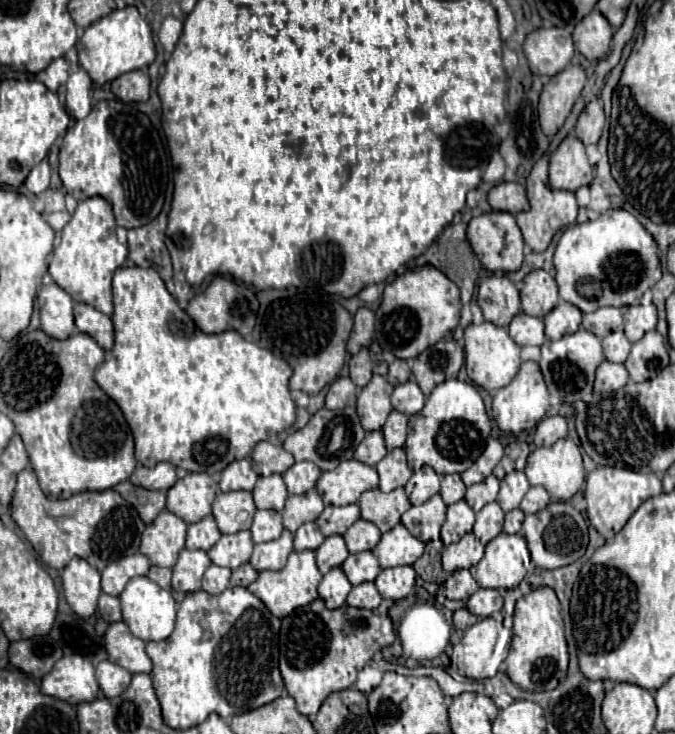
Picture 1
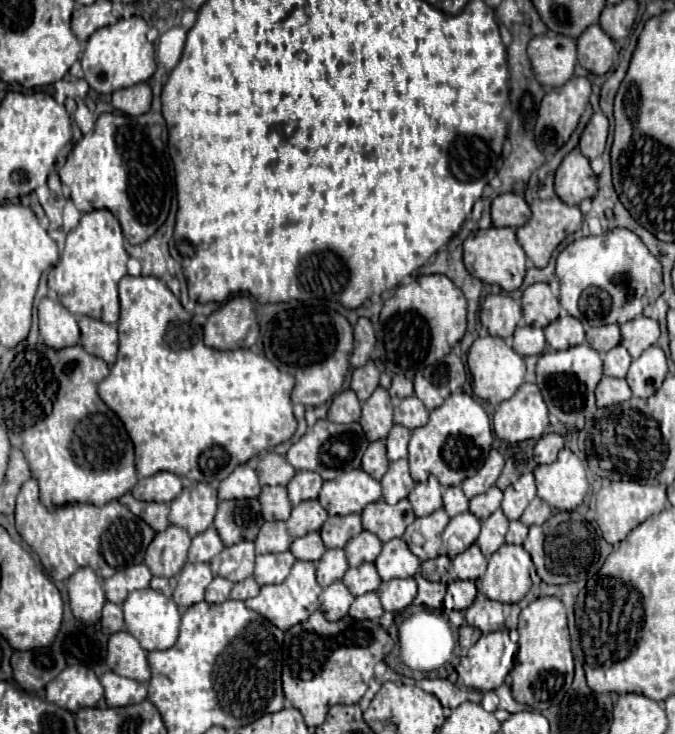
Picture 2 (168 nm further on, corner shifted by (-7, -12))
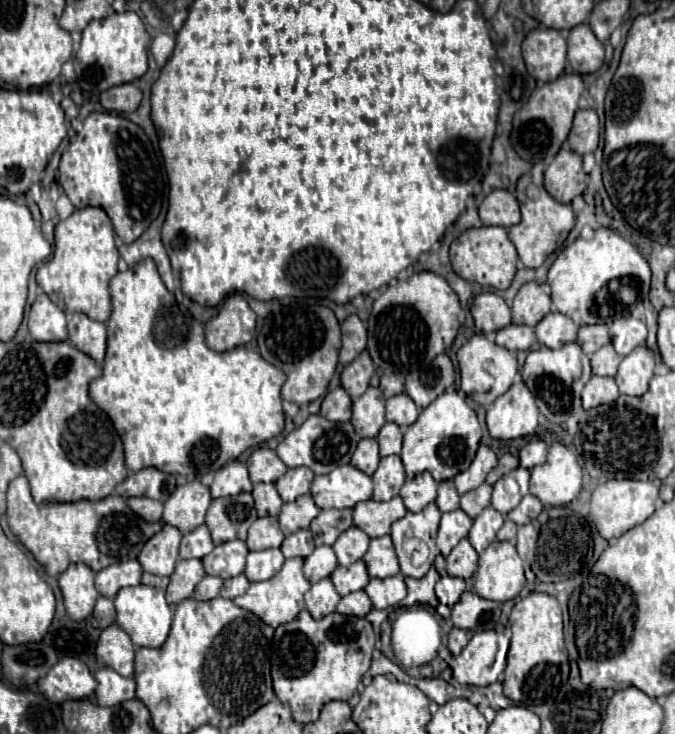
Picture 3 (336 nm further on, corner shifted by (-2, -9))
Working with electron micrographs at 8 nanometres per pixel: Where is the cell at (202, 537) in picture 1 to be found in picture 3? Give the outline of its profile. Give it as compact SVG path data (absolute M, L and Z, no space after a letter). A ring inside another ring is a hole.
M201 525L199 529L193 529L191 533L183 535L179 557L181 559L191 559L191 557L203 559L205 555L209 555L213 551L213 547L215 545L213 545L213 539L211 539L207 525Z

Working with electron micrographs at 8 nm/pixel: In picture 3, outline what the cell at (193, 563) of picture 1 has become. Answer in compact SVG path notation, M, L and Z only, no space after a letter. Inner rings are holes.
M187 559L177 561L177 567L171 575L171 583L167 587L167 601L169 603L181 603L183 599L193 597L193 591L197 583L205 577L205 569L201 559Z

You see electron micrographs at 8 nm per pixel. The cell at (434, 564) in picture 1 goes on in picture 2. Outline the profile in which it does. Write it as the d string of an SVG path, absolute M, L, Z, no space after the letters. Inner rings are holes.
M438 556L434 560L422 562L422 576L426 576L432 582L446 584L450 580L448 568L450 568L450 558L448 556Z

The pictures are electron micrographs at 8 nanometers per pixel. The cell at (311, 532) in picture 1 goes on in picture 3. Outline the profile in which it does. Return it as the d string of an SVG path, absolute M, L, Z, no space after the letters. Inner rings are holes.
M301 529L301 531L285 537L285 541L281 545L281 551L287 559L307 557L313 553L313 549L315 549L315 543L313 543L313 535L309 529Z

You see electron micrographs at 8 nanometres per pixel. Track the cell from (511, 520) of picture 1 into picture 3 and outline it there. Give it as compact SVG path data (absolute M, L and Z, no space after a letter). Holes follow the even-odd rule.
M505 519L503 527L501 527L499 533L497 533L497 539L499 539L499 541L515 541L515 535L517 535L517 525L515 525L513 521Z

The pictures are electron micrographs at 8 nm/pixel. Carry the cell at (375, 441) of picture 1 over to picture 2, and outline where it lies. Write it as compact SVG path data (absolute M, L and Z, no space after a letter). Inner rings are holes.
M372 442L368 450L362 456L362 470L368 472L372 478L380 480L388 470L388 458L386 458L386 446L384 442Z

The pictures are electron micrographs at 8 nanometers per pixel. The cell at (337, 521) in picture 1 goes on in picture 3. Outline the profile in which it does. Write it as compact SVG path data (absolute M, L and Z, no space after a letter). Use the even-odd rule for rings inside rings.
M323 509L311 523L315 545L333 545L337 537L353 525L351 509Z

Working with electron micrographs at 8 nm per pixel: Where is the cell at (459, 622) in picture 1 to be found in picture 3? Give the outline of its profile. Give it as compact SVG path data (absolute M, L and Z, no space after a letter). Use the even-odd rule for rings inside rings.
M451 629L451 633L449 633L449 643L447 643L447 647L449 647L449 651L453 653L453 655L459 655L459 651L467 645L467 641L471 639L471 631L465 631L465 629Z

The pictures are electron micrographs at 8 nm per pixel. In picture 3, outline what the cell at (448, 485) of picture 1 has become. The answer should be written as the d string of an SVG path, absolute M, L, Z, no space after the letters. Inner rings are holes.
M441 481L439 483L439 493L437 493L435 503L443 513L459 509L459 493L457 493L453 481Z

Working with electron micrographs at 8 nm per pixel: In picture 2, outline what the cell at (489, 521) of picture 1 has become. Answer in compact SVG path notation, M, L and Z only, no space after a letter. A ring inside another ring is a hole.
M496 510L492 516L488 516L482 522L482 532L480 532L476 544L484 552L486 558L490 558L504 544L506 532L508 532L508 518L504 516L502 510Z

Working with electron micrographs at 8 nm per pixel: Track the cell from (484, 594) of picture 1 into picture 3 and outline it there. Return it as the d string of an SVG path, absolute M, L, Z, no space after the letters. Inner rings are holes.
M465 591L463 597L451 609L451 619L455 627L469 631L493 629L495 623L499 621L499 615L501 615L499 603L487 601L471 591Z

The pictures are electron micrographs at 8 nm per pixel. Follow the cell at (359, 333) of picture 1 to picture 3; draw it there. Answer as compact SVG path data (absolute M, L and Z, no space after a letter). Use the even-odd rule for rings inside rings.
M349 315L343 325L343 347L339 351L339 361L343 365L351 363L367 347L367 329L357 315Z

